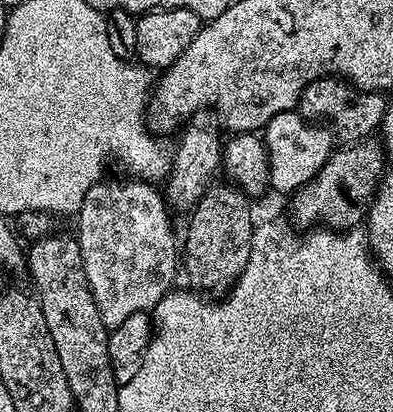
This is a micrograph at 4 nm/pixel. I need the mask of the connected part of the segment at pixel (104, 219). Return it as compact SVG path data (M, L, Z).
M133 176L125 177L119 182L96 182L92 188L88 188L76 215L76 237L80 244L84 272L96 300L100 320L104 320L108 328L124 324L128 316L153 311L162 297L170 293L175 285L174 277L180 274L180 246L174 243L174 230L166 216L168 207L163 195L149 181Z

